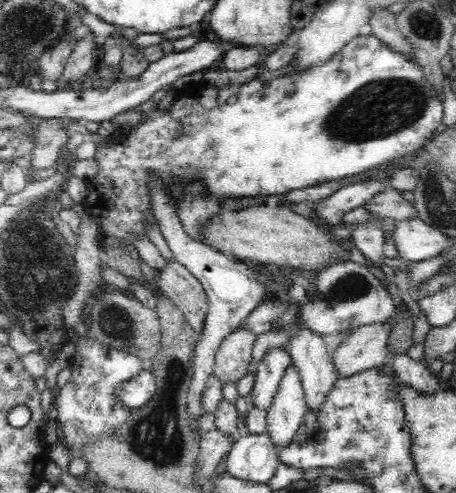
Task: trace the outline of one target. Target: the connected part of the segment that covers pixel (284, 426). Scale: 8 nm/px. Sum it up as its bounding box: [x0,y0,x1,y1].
[266,362,308,446]

